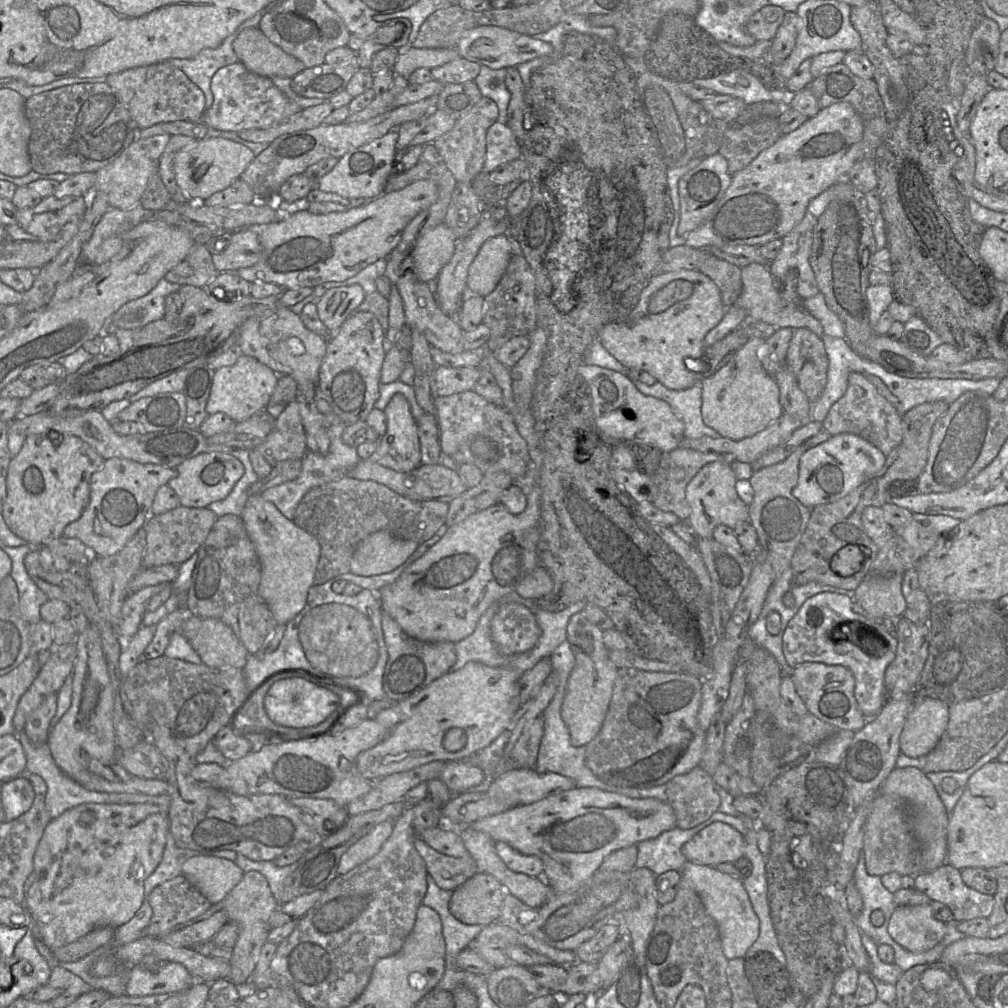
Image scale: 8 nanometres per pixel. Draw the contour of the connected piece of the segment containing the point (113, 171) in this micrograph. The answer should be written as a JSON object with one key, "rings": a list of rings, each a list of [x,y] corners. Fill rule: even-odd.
{"rings":[[[162,134],[135,140],[116,160],[96,172],[94,191],[107,194],[109,206],[113,208],[128,210],[140,204],[150,177],[158,171],[170,137]]]}

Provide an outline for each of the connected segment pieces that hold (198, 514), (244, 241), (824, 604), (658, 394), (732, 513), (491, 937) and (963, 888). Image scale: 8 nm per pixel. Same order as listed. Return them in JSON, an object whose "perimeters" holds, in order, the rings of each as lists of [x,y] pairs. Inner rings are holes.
{"perimeters":[[[[178,506],[152,517],[143,526],[146,532],[146,546],[142,566],[146,568],[165,564],[179,565],[189,559],[205,541],[218,516],[208,509]]],[[[240,229],[230,233],[232,235],[222,253],[216,253],[215,250],[218,237],[205,243],[219,273],[237,272],[241,268],[251,267],[262,256],[263,246],[254,229]]],[[[822,592],[808,598],[788,622],[783,635],[782,651],[792,668],[809,661],[847,667],[855,678],[854,694],[858,707],[870,719],[879,713],[888,700],[884,675],[895,658],[897,644],[895,634],[855,613],[847,595]],[[860,628],[872,630],[874,641],[863,639]]],[[[633,380],[633,382],[636,388],[644,395],[664,400],[670,405],[674,414],[684,423],[684,435],[686,438],[722,437],[703,421],[703,387],[701,382],[685,390],[672,390],[659,382],[653,385],[647,385],[638,380]]],[[[713,462],[705,465],[689,482],[686,499],[691,509],[687,520],[699,538],[713,538],[718,525],[734,528],[749,520],[749,506],[739,497],[736,490],[737,478],[730,464]]],[[[499,921],[482,927],[467,948],[498,969],[510,963],[506,949],[511,945],[525,946],[538,954],[549,957],[554,964],[560,966],[570,966],[577,961],[573,951],[549,946],[543,941],[529,934],[521,934]]],[[[943,864],[931,872],[917,874],[915,876],[915,889],[926,894],[931,901],[942,902],[949,907],[957,923],[975,918],[988,919],[993,911],[994,897],[967,886],[962,880],[961,870],[950,864]]]]}

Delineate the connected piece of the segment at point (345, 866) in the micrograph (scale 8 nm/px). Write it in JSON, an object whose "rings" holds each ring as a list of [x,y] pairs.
{"rings":[[[383,821],[359,838],[341,856],[337,873],[346,874],[356,866],[366,862],[381,849],[393,830],[393,821]]]}

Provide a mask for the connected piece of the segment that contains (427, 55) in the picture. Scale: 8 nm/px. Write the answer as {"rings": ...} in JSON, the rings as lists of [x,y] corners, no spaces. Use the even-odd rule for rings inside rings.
{"rings":[[[410,45],[398,49],[393,73],[407,78],[419,68],[432,69],[459,58],[456,48],[414,48]]]}

